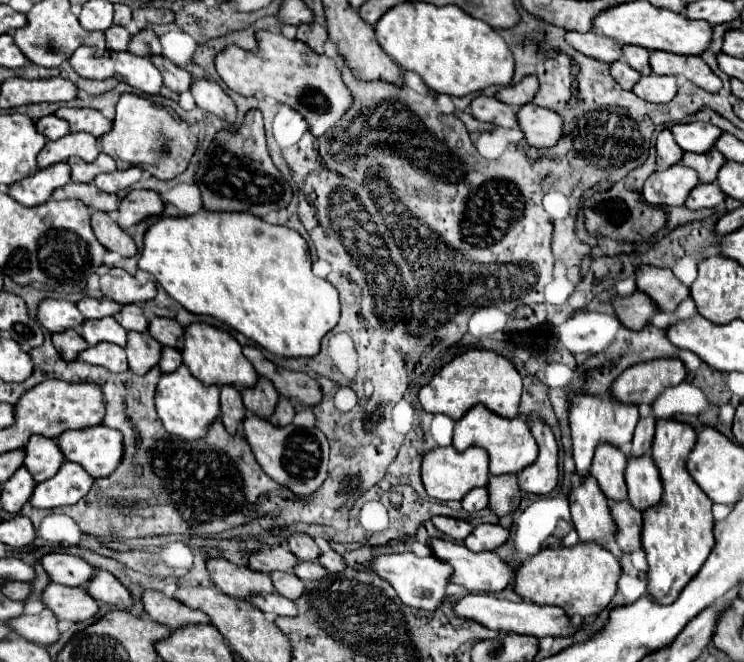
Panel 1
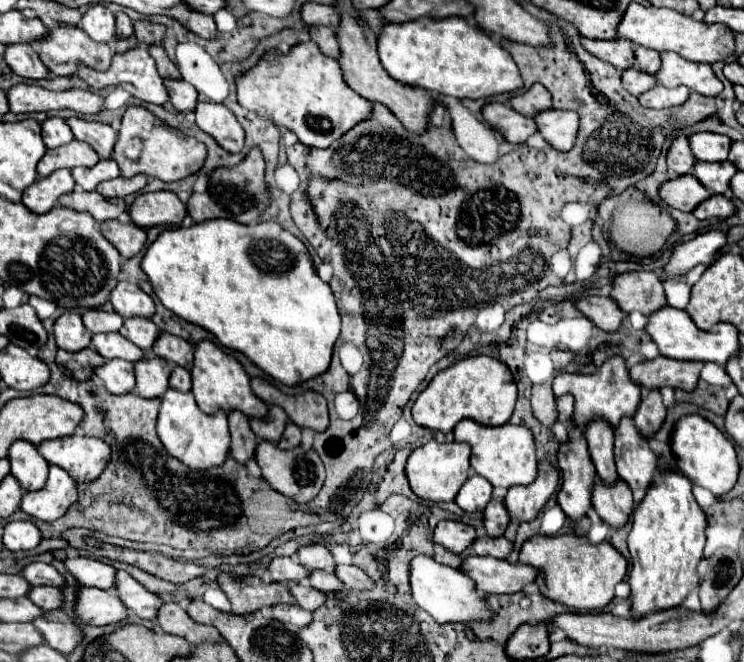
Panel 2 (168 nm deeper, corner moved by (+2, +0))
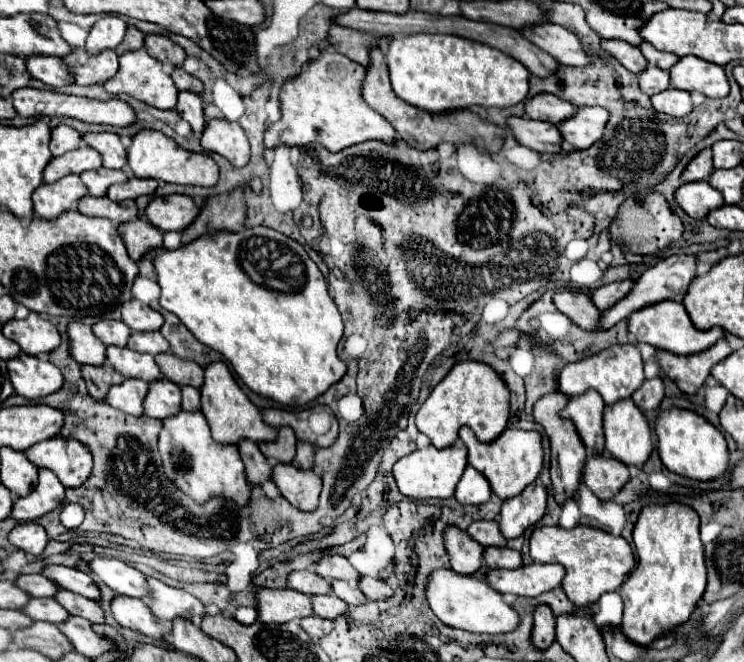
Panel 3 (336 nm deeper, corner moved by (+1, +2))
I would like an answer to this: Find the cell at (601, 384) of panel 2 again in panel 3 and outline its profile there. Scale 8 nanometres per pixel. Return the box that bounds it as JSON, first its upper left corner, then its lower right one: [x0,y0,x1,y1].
[559,344,645,404]

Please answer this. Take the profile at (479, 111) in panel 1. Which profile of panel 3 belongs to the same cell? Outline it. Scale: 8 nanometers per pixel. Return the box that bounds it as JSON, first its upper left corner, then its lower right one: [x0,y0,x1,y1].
[509,118,561,154]

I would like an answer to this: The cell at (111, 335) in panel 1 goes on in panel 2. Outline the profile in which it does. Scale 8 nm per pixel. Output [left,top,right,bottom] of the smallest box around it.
[92,332,144,362]

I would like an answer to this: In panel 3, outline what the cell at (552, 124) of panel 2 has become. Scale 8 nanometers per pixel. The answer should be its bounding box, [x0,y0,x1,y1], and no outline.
[559,108,609,150]

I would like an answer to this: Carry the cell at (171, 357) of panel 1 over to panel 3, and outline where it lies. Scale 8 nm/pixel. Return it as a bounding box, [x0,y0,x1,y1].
[181,386,201,412]

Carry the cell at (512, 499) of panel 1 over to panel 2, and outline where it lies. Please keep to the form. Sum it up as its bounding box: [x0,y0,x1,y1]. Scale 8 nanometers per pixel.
[484,498,510,536]

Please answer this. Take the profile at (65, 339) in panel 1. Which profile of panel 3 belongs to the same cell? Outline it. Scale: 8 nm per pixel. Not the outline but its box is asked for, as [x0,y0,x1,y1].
[81,366,123,400]

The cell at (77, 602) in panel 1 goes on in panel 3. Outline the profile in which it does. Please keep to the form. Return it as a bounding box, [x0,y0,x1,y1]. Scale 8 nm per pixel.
[111,596,169,640]

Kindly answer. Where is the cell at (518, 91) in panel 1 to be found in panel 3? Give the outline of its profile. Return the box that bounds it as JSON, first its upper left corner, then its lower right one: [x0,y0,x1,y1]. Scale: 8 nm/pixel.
[525,94,577,126]

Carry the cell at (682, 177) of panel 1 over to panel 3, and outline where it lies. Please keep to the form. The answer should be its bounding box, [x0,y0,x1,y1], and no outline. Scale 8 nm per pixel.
[675,182,725,220]

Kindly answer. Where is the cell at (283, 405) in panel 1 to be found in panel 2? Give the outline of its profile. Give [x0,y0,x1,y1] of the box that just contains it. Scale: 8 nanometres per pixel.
[278,422,302,448]

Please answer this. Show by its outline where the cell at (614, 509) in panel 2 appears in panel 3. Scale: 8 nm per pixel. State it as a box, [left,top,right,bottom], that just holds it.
[583,454,629,500]

